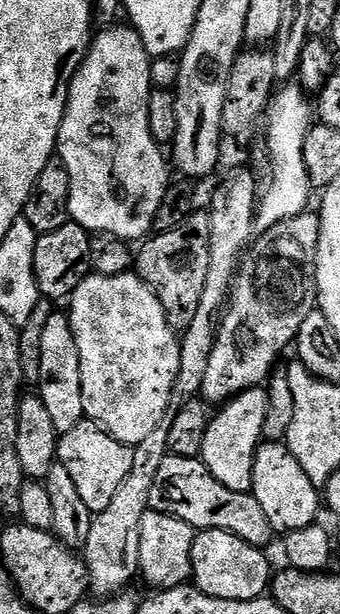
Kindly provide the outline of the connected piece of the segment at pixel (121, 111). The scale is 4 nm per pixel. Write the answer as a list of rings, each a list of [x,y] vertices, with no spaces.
[[[127,24],[100,29],[67,91],[67,106],[56,146],[69,180],[68,217],[89,234],[131,242],[144,239],[154,227],[157,212],[171,187],[171,168],[150,131],[148,102],[152,93],[151,62],[139,33]]]

